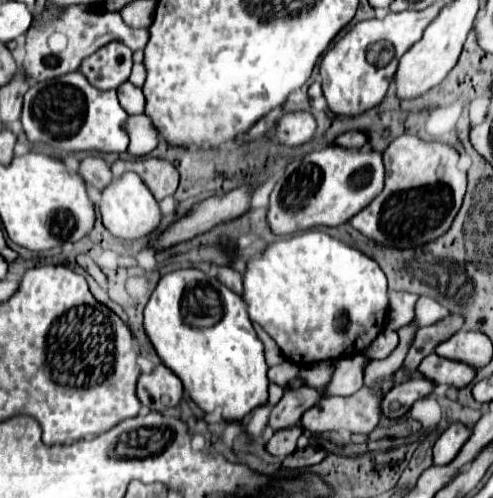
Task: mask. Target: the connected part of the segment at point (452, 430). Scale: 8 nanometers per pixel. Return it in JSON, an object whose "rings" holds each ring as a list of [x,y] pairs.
{"rings":[[[451,424],[435,442],[433,446],[433,464],[435,466],[447,466],[453,462],[453,458],[459,454],[461,446],[471,436],[471,430],[463,424]]]}

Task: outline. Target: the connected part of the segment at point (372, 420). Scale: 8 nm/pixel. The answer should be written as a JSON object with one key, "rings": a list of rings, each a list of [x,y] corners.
{"rings":[[[377,382],[375,386],[363,386],[357,394],[353,396],[325,396],[317,406],[309,408],[305,416],[301,418],[301,426],[311,432],[329,432],[329,430],[339,430],[345,428],[349,432],[357,434],[367,434],[371,432],[381,418],[381,402],[383,402],[383,382]]]}

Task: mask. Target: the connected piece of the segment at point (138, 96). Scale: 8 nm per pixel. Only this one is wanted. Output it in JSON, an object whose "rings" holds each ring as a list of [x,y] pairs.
{"rings":[[[123,82],[119,88],[117,88],[117,94],[119,94],[119,102],[123,106],[123,110],[133,116],[133,114],[143,114],[145,112],[145,96],[143,96],[143,90],[133,86],[131,82]]]}

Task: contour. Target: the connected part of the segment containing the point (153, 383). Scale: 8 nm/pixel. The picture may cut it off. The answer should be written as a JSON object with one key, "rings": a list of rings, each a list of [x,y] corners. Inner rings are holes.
{"rings":[[[163,364],[155,366],[151,374],[141,374],[137,382],[137,396],[143,406],[155,412],[167,412],[179,406],[183,398],[181,380]]]}

